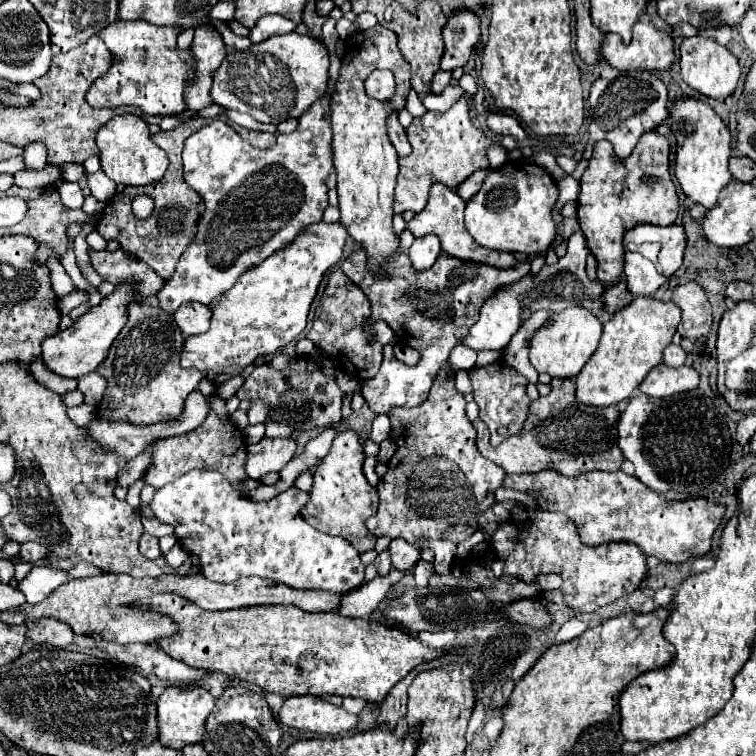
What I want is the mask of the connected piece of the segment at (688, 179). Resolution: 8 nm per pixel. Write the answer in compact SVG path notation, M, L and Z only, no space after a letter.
M682 99L676 101L670 111L670 129L674 137L678 139L676 149L676 165L674 175L686 193L694 203L704 205L706 209L712 209L718 201L720 191L732 183L732 173L728 171L728 159L732 157L732 135L724 121L712 111L710 105L698 101L698 99Z

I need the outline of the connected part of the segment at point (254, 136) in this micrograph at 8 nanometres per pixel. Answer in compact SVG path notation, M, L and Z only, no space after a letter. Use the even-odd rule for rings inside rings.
M234 125L234 129L238 131L238 135L240 135L244 141L248 141L250 145L254 145L254 147L258 147L258 149L268 149L268 147L272 147L272 145L276 143L276 135L272 135L272 133L250 131L250 129L244 129L244 127L240 127L240 125Z

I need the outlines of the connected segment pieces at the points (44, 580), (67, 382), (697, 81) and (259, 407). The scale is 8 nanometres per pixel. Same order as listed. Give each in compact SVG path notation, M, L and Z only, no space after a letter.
M78 563L70 571L54 569L54 567L32 567L32 571L18 583L18 589L26 595L28 603L40 603L44 601L56 587L78 579L78 577L96 577L102 571L88 565L88 563Z
M36 359L36 363L30 363L28 367L30 375L44 387L48 387L50 391L62 395L62 393L68 393L68 391L74 391L76 389L76 379L66 379L66 377L60 377L52 371L48 371L48 367L44 367L42 359Z
M696 35L686 37L680 45L680 67L682 67L682 79L686 85L696 89L700 95L712 97L712 99L726 99L734 93L736 83L740 79L740 65L738 59L722 45L718 45L714 39Z
M254 402L247 413L250 425L256 425L266 421L271 406L265 402Z

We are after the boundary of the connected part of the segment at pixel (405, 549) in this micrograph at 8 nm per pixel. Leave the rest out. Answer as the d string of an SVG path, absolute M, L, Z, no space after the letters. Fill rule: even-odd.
M394 539L388 551L392 555L392 565L400 571L410 571L414 563L420 559L420 549L416 549L410 543L404 543L404 539Z

